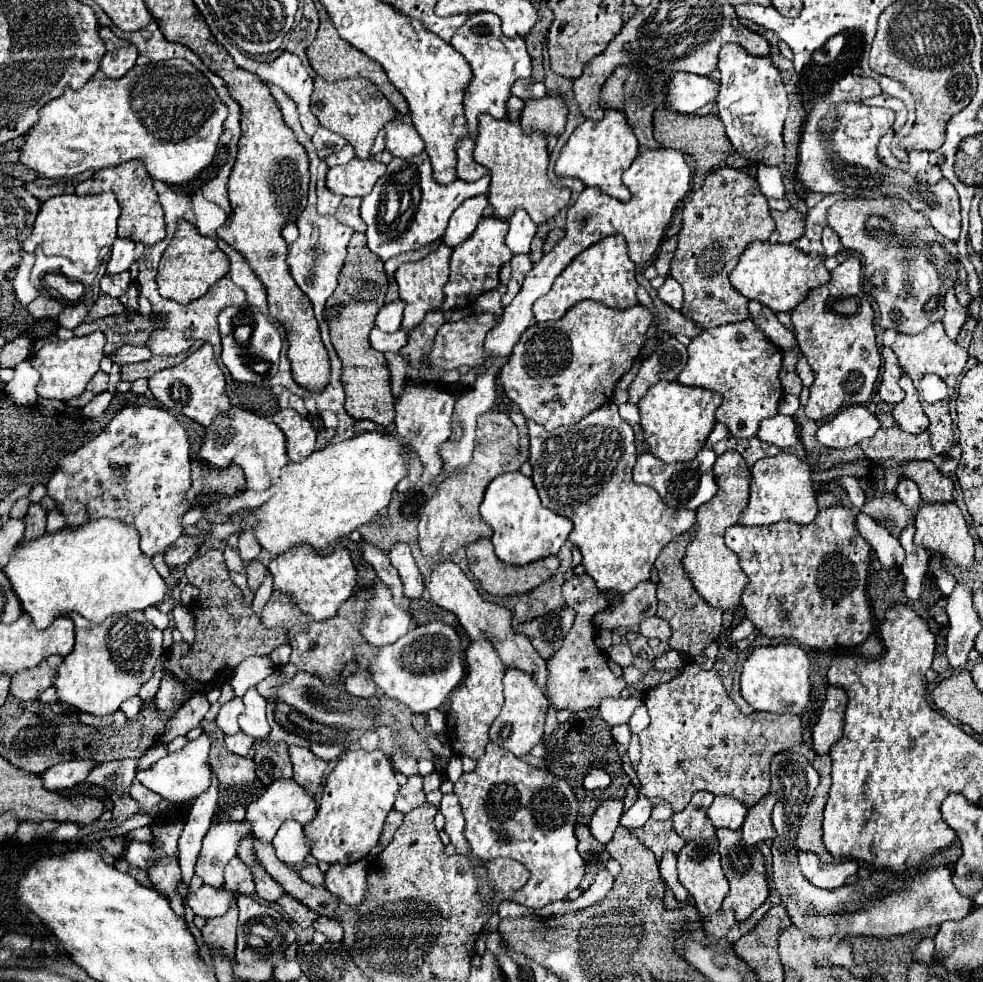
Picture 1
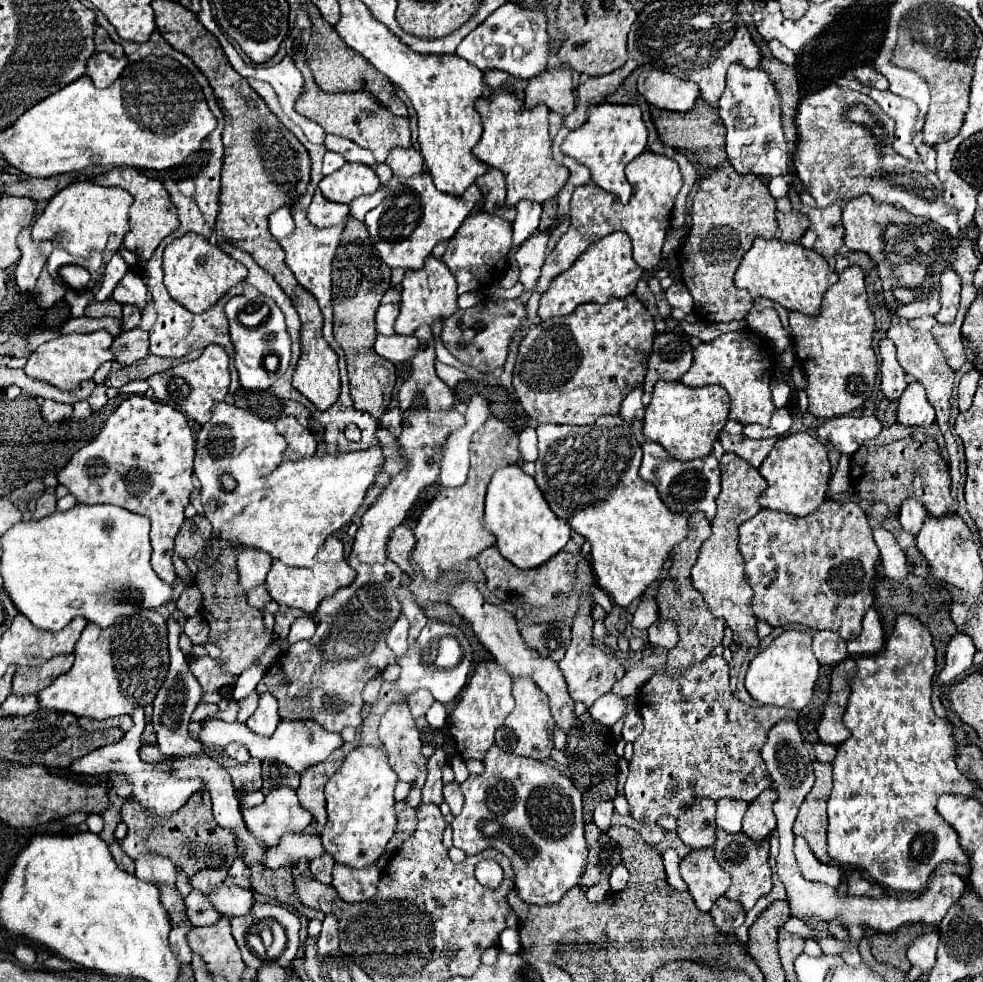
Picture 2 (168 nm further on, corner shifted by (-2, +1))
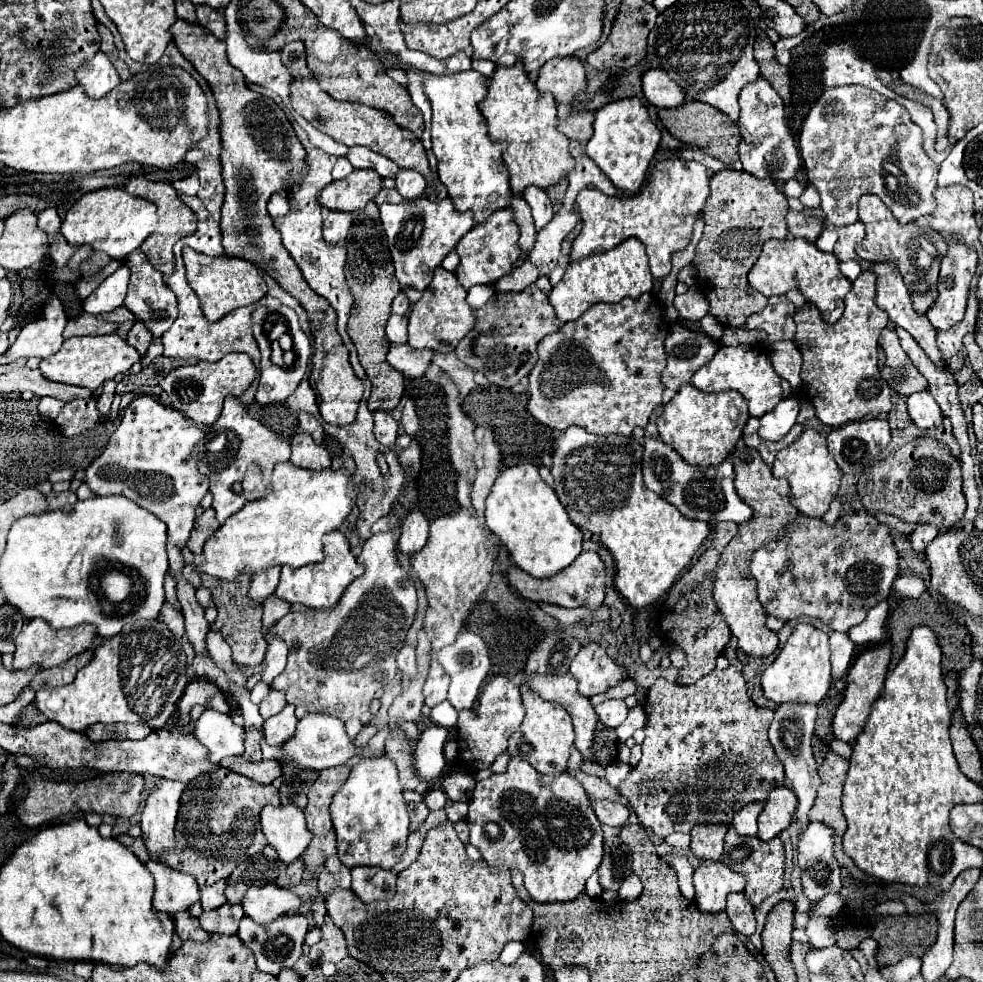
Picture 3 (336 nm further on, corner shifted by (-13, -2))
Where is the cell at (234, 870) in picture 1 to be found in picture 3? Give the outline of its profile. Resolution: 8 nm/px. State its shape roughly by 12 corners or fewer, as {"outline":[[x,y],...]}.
{"outline":[[245,882],[227,884],[227,902],[239,904],[249,884]]}

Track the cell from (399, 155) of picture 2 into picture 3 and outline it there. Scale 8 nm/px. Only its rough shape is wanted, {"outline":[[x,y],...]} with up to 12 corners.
{"outline":[[411,168],[395,176],[397,190],[407,200],[421,196],[425,176]]}

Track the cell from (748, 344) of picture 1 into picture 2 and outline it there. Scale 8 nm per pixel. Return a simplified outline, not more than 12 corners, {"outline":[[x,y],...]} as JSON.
{"outline":[[754,331],[694,347],[680,381],[724,387],[730,419],[768,425],[774,347]]}

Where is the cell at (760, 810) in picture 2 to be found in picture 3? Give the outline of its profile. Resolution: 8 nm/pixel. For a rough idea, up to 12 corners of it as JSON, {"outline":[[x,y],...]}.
{"outline":[[775,788],[759,814],[759,838],[783,832],[795,814],[793,790]]}

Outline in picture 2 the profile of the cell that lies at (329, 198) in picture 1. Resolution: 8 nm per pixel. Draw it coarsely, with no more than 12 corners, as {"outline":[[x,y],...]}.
{"outline":[[320,191],[308,207],[312,225],[324,229],[346,221],[348,205],[330,203]]}

